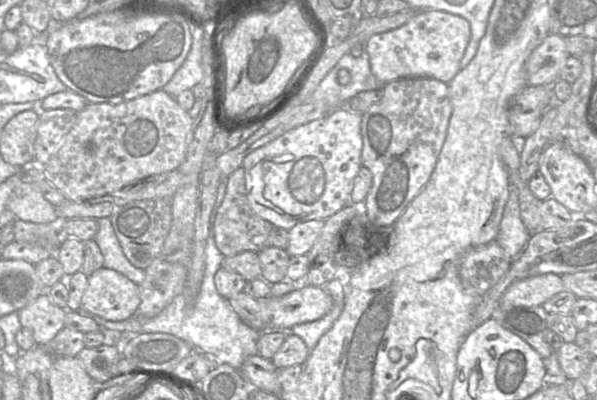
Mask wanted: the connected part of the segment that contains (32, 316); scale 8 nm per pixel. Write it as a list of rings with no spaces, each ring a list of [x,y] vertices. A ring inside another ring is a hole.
[[[43,293],[18,312],[21,326],[32,332],[37,345],[45,345],[64,328],[66,311],[72,310],[54,305]]]

